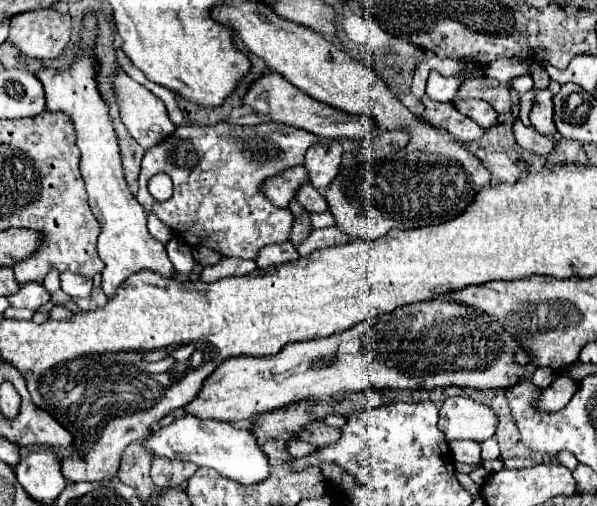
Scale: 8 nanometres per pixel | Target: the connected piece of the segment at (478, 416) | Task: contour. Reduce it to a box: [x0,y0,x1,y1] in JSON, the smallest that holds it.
[438,397,494,443]

